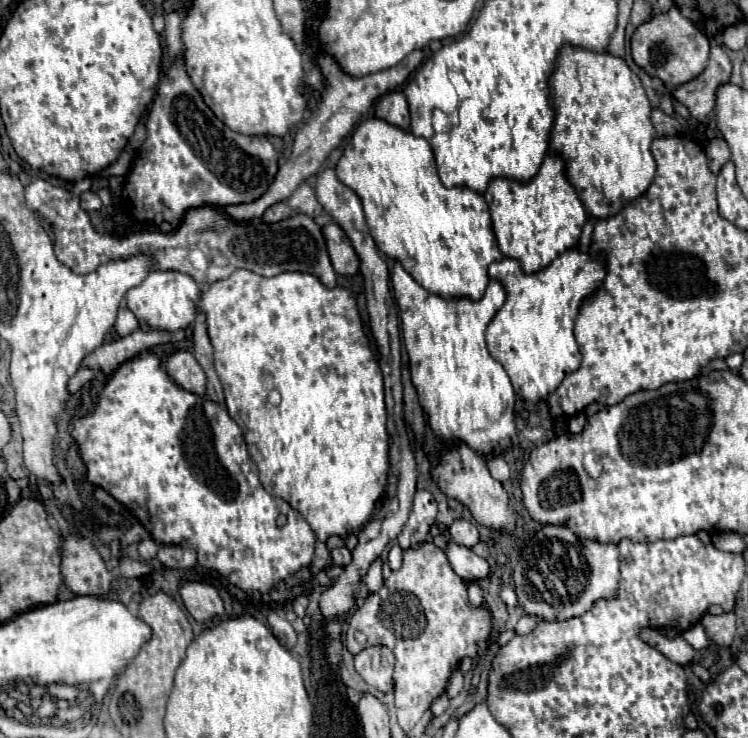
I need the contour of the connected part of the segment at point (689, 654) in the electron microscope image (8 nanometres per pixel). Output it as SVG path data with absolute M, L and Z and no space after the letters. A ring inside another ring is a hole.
M643 629L639 631L639 637L649 643L651 647L655 647L657 651L661 651L667 659L679 663L679 665L687 665L693 657L695 657L695 649L679 635L675 639L669 639L669 637L663 637L661 633L657 633L655 629Z

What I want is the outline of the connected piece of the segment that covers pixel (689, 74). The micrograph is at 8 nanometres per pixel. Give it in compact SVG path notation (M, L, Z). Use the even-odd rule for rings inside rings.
M673 5L667 13L657 13L635 29L631 37L631 55L649 77L659 77L665 85L679 87L695 79L705 69L709 59L707 41L707 35L683 17L677 5Z

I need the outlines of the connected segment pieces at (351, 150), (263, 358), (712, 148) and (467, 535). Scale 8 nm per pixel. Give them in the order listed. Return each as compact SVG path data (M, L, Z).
M365 119L349 137L335 171L339 181L359 195L369 233L381 253L399 261L421 287L435 295L443 295L443 299L479 301L483 297L489 283L487 267L495 259L503 259L493 235L489 207L483 195L471 191L469 187L449 189L439 181L433 149L425 139L415 137L413 133L383 119Z
M239 269L231 277L223 279L223 281L215 281L201 295L197 309L207 315L209 339L215 349L215 367L217 367L221 385L225 389L227 411L243 431L257 433L257 435L245 435L245 443L247 443L253 463L257 465L259 481L263 483L265 491L271 493L273 497L285 499L293 509L297 509L307 519L307 523L313 527L319 541L327 541L331 535L345 537L347 533L361 529L371 519L375 503L381 497L385 481L387 481L389 435L387 435L387 411L385 411L385 395L383 395L383 373L371 353L369 339L363 333L363 323L361 323L357 301L353 297L353 293L341 285L329 289L311 273L287 271L287 273L279 273L275 277L263 277L253 271Z
M723 137L711 139L709 145L707 145L707 149L705 149L705 153L707 153L707 159L709 159L709 169L711 169L713 173L719 173L719 169L721 169L721 167L729 161L729 157L731 157L729 145L727 145L727 141L725 141Z
M457 519L451 523L449 527L449 537L453 543L463 545L463 547L473 547L479 543L479 531L473 523L465 521L465 519Z

